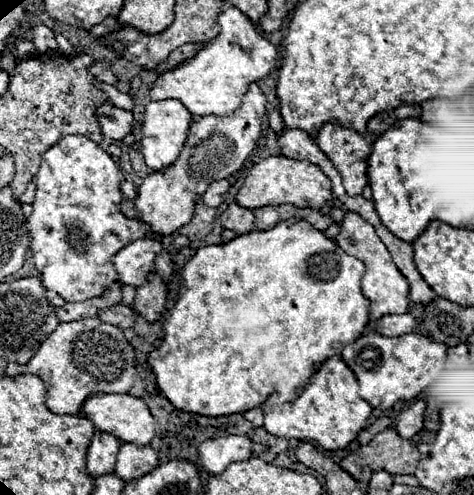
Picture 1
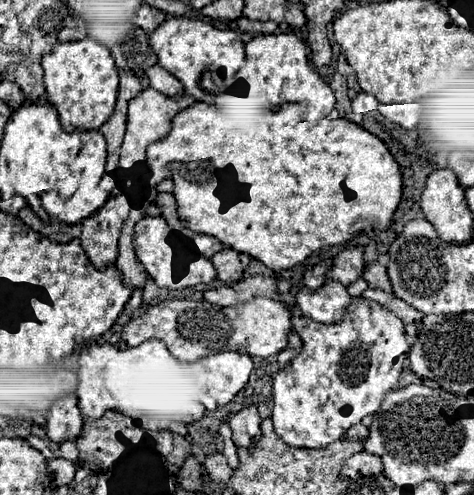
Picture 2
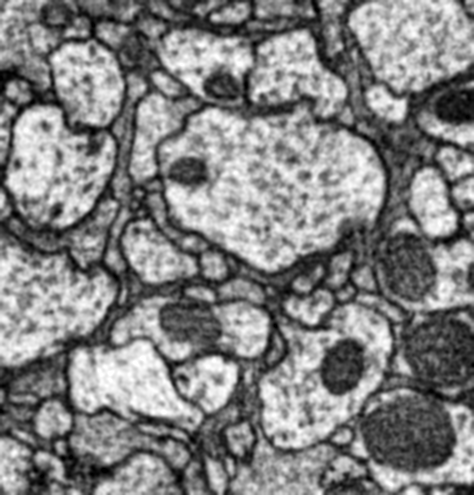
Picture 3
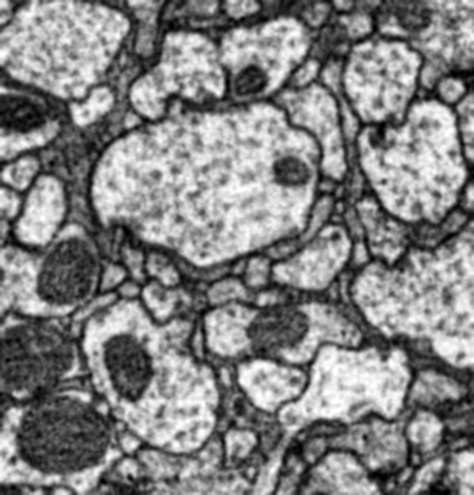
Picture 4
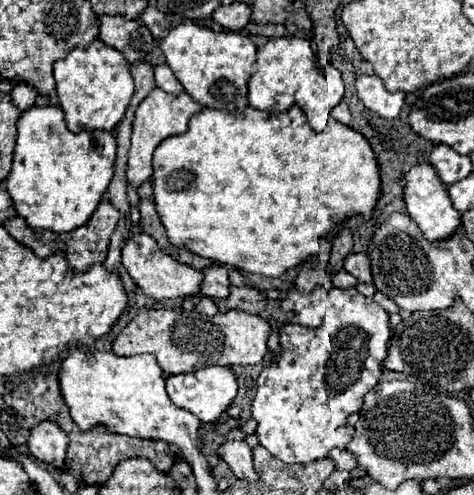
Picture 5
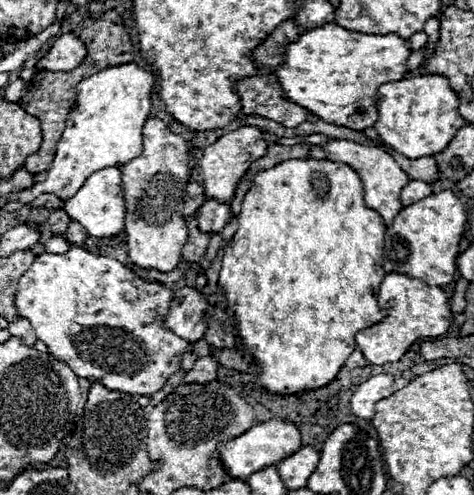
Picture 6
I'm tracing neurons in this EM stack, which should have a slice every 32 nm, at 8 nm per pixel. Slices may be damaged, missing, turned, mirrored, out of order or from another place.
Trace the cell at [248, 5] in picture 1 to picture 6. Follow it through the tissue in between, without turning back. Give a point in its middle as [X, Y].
[66, 53]

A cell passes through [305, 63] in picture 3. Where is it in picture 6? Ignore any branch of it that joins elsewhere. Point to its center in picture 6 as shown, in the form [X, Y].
[415, 311]

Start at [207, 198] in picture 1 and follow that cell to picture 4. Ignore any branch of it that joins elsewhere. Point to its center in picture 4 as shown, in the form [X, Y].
[271, 297]

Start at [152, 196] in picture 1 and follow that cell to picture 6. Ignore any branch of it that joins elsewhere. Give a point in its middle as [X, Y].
[154, 181]

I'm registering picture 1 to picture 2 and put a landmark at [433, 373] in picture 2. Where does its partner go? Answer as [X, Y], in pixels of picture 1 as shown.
[15, 286]

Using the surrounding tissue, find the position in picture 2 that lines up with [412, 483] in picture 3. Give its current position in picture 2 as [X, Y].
[425, 480]

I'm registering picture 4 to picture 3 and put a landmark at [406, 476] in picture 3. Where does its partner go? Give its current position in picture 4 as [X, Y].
[65, 477]

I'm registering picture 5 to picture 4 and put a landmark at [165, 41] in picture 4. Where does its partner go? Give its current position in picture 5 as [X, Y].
[309, 50]

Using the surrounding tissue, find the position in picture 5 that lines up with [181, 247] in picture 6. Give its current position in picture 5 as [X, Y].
[243, 315]

